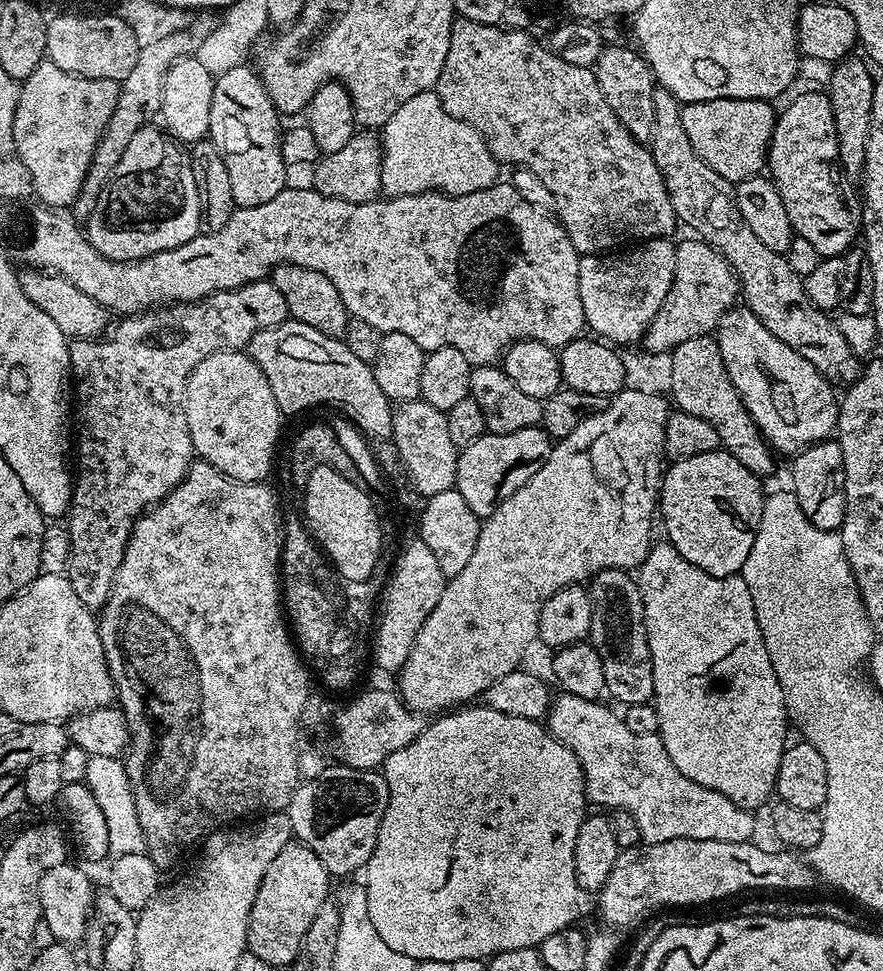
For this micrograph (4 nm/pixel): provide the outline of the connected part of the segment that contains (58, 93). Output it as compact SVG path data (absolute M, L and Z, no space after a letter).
M47 58L20 84L12 147L30 174L32 192L41 205L64 210L75 203L94 146L114 114L119 89L115 80L70 74Z

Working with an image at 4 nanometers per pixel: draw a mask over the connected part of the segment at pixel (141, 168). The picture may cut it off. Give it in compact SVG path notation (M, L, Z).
M145 126L130 138L114 174L102 186L94 210L86 218L86 235L90 246L110 260L141 260L190 242L201 231L200 195L194 182L192 161L185 149L163 127Z

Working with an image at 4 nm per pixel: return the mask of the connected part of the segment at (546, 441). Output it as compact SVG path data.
M537 426L526 430L514 430L514 434L498 434L487 431L478 442L470 442L470 446L459 449L458 474L456 475L456 491L466 498L466 506L474 510L474 514L487 518L498 510L498 506L514 490L526 486L552 453L553 441L543 427Z

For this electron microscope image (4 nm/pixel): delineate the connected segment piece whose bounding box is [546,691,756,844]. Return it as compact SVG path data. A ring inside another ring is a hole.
M561 691L548 709L546 727L552 737L565 744L575 754L584 769L584 790L589 801L601 804L604 810L621 808L634 814L638 822L641 841L645 844L670 842L674 838L695 840L717 840L718 842L751 841L756 832L756 820L747 808L738 807L730 798L718 794L712 788L698 786L666 754L657 734L634 734L619 715L616 716L604 702L587 700L566 691Z

